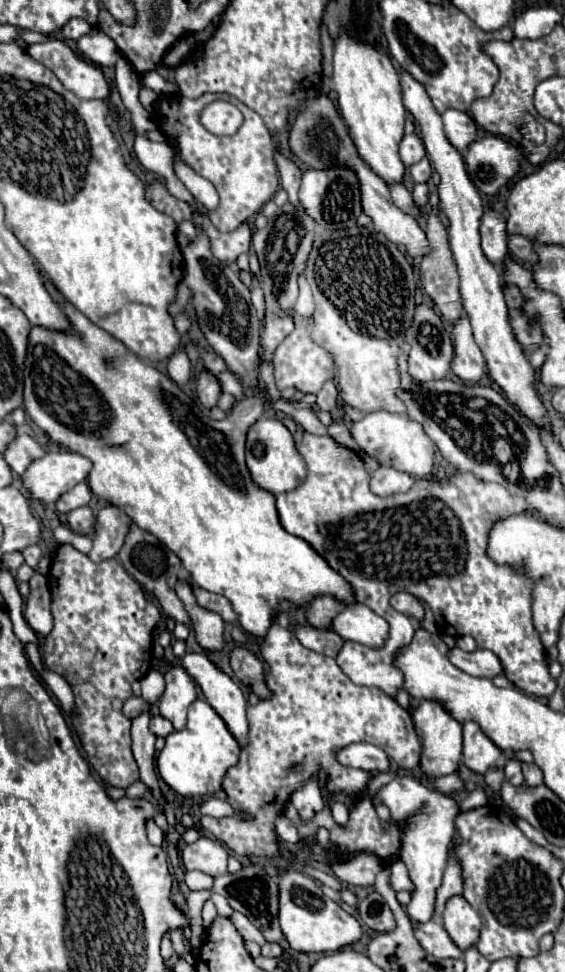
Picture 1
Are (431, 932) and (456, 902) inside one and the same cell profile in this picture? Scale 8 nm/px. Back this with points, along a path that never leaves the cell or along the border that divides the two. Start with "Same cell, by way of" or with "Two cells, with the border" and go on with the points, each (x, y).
Two cells, with the border (440, 920), (453, 943), (464, 952)

